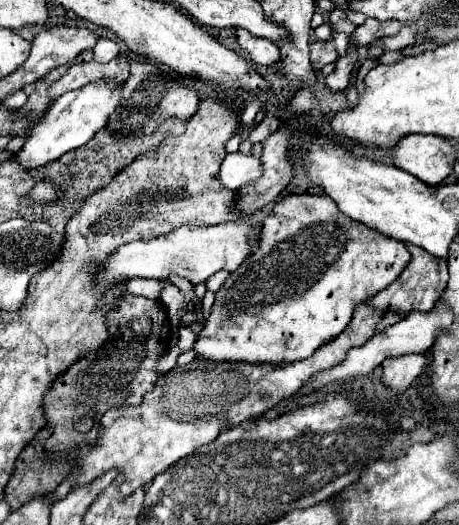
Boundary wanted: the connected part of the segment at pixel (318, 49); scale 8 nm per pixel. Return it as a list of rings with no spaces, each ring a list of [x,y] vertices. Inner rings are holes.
[[[313,42],[311,44],[311,64],[319,72],[325,64],[333,62],[339,54],[335,52],[331,42]]]

